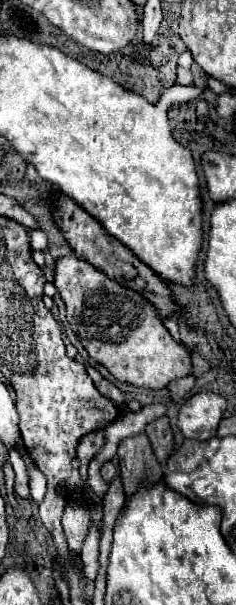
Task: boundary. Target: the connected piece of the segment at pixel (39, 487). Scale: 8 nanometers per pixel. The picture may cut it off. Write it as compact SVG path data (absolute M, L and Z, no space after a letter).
M24 454L22 458L24 458L24 462L26 462L28 470L30 470L30 492L32 492L32 500L40 504L42 498L44 498L44 494L46 494L46 478L44 478L44 474L34 466L34 462L28 458L28 454Z

